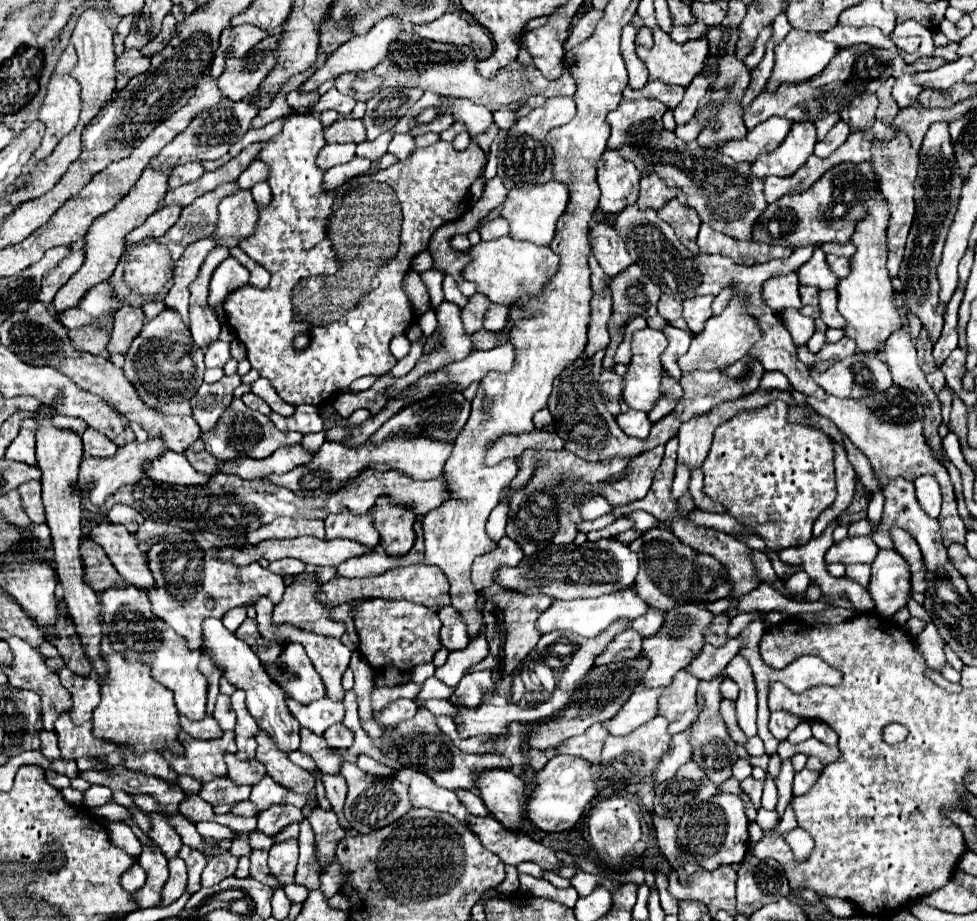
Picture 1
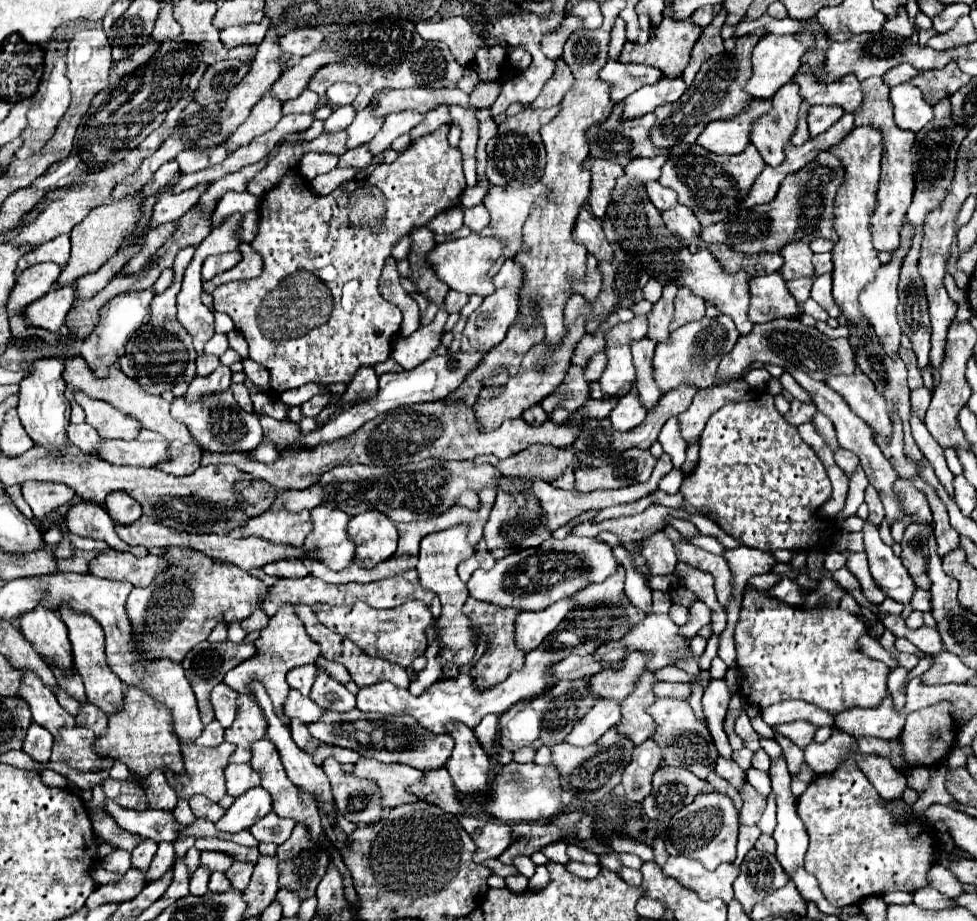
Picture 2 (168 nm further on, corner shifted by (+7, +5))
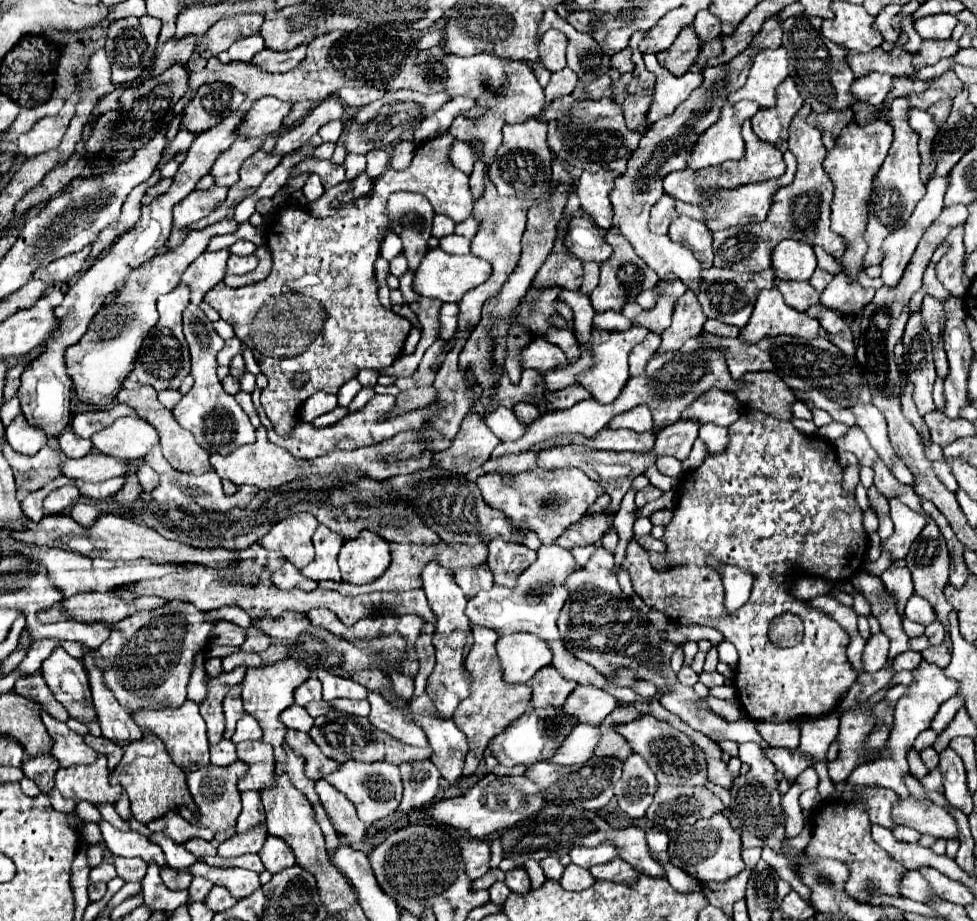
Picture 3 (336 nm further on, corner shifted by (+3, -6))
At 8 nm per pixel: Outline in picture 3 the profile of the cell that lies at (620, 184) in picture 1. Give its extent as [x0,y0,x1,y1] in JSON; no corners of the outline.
[576,170,616,230]

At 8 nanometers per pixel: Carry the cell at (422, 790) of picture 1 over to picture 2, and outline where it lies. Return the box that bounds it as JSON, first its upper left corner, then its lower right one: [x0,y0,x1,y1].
[350,757,420,809]

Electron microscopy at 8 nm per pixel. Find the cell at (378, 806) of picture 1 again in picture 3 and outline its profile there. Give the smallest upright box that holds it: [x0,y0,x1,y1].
[316,778,368,844]

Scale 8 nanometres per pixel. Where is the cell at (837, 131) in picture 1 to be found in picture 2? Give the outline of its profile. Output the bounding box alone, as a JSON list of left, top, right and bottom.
[808,105,844,137]

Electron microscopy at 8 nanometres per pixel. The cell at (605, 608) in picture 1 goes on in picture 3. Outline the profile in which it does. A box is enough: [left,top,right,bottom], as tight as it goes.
[496,632,552,682]

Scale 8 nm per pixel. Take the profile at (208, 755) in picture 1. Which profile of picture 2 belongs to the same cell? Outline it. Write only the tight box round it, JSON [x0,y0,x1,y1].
[168,743,234,803]

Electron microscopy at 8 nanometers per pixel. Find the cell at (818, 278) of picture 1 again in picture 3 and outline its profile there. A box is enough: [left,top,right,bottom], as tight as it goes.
[772,240,816,282]

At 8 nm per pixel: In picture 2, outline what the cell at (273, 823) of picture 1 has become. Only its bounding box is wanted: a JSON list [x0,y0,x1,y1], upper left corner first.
[250,813,294,843]

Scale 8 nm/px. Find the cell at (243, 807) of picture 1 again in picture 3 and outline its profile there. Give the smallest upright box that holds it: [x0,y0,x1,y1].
[148,810,214,844]

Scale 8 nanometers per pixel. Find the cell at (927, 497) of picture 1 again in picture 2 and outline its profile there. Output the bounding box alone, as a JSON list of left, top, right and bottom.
[892,479,932,543]

